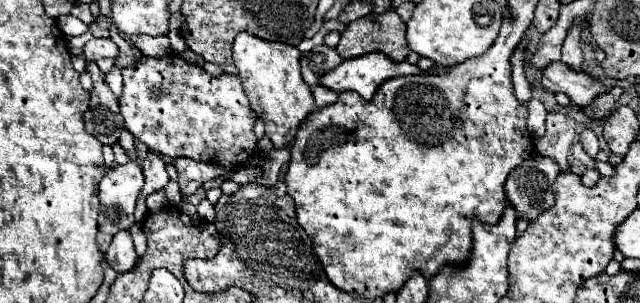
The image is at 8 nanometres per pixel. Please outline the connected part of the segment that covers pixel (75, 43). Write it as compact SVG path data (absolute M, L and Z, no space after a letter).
M87 31L87 33L79 35L79 37L67 37L67 47L69 47L69 51L71 51L73 55L81 55L81 53L83 53L83 45L85 45L89 39L93 39L91 31Z

